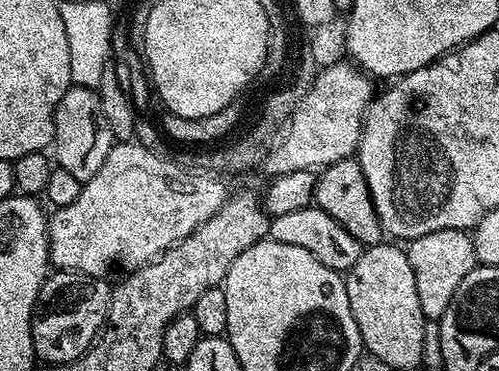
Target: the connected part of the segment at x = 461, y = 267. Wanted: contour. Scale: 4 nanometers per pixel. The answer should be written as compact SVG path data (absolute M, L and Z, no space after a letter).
M441 229L437 233L425 233L425 237L410 240L405 250L409 266L413 269L413 282L417 284L421 313L428 321L438 321L445 309L449 309L449 301L453 301L457 285L461 285L461 281L465 281L465 277L469 277L469 273L477 265L475 240L467 231Z

